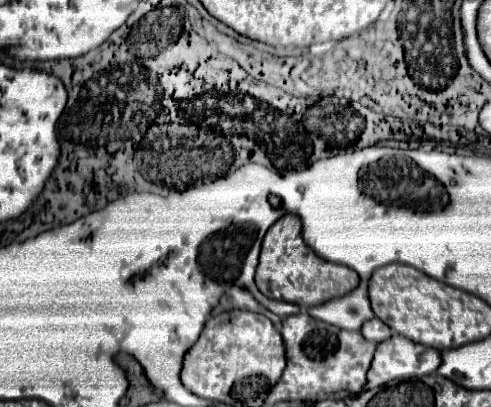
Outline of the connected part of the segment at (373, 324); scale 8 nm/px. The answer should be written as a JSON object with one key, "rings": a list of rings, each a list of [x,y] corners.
{"rings":[[[372,318],[362,324],[362,336],[370,342],[384,342],[392,336],[392,330],[384,322],[380,322],[378,318]]]}

